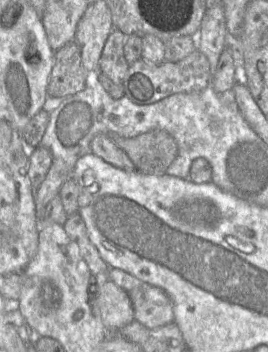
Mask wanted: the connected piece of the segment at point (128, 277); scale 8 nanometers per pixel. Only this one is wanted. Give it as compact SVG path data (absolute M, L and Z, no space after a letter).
M117 268L109 269L108 279L128 293L135 320L148 329L157 329L174 322L172 300L161 288Z

